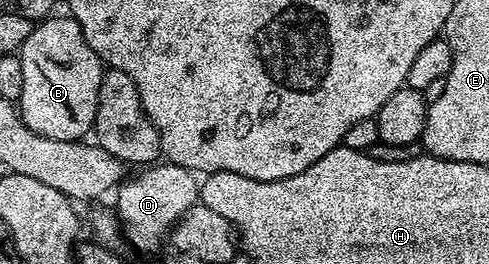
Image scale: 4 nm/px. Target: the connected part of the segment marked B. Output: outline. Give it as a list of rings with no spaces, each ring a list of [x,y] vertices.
[[[50,16],[32,25],[29,40],[25,40],[18,56],[25,84],[17,109],[23,123],[49,140],[78,142],[86,139],[95,129],[97,104],[105,63],[89,48],[81,32],[81,24],[70,16]]]

